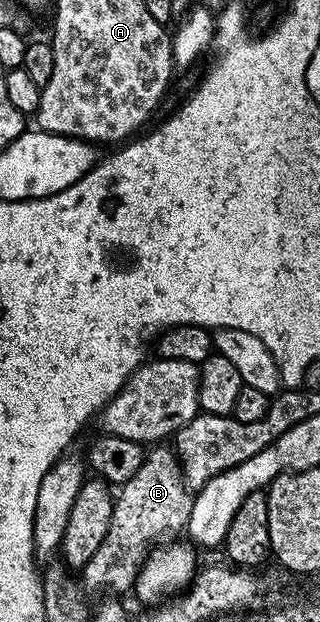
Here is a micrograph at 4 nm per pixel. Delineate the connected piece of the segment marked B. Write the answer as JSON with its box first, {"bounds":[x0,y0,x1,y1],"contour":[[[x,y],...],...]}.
{"bounds":[81,447,192,594],"contour":[[[152,447],[144,455],[143,464],[137,474],[133,474],[133,478],[129,478],[129,482],[125,482],[118,489],[114,497],[115,505],[109,530],[105,530],[101,546],[97,546],[97,554],[93,554],[93,558],[89,558],[89,562],[81,570],[82,587],[88,593],[99,592],[102,588],[108,588],[111,591],[108,593],[111,594],[130,593],[134,589],[136,578],[139,577],[143,561],[153,546],[168,538],[178,537],[175,535],[186,529],[192,499],[192,493],[183,480],[183,471],[174,447]]]}

